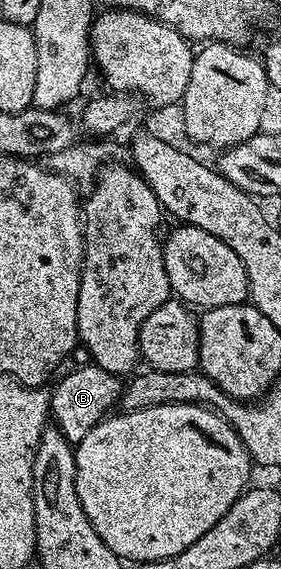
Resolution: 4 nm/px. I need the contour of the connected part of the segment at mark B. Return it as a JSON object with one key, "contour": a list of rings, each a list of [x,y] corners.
{"contour":[[[93,364],[74,366],[71,371],[71,374],[64,375],[62,379],[59,377],[53,383],[50,390],[50,418],[67,442],[76,444],[84,440],[84,436],[88,436],[88,432],[92,432],[92,428],[96,428],[96,424],[119,405],[124,382],[119,375]]]}

